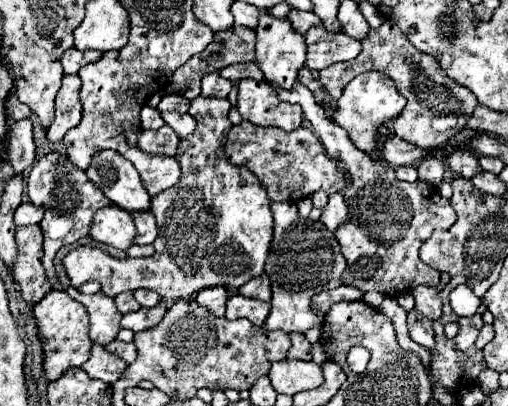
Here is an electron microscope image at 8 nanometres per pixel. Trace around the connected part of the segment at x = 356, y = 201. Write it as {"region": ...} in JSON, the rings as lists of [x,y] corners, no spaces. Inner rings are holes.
{"region":[[[301,82],[293,84],[291,90],[285,90],[273,84],[277,96],[283,102],[299,104],[303,108],[305,118],[311,122],[315,134],[329,156],[333,156],[341,166],[349,172],[351,182],[345,188],[345,202],[349,210],[349,218],[341,228],[335,230],[335,236],[341,244],[341,254],[347,260],[347,268],[343,272],[343,284],[355,286],[361,292],[377,290],[381,294],[395,296],[397,292],[413,290],[419,284],[437,286],[441,272],[429,268],[419,260],[421,242],[425,242],[435,228],[453,226],[457,214],[449,200],[441,198],[435,188],[417,180],[417,182],[401,182],[395,178],[395,168],[385,164],[383,160],[375,160],[365,152],[357,150],[353,142],[347,138],[347,132],[337,124],[329,122],[325,110],[315,102],[309,88]]]}

